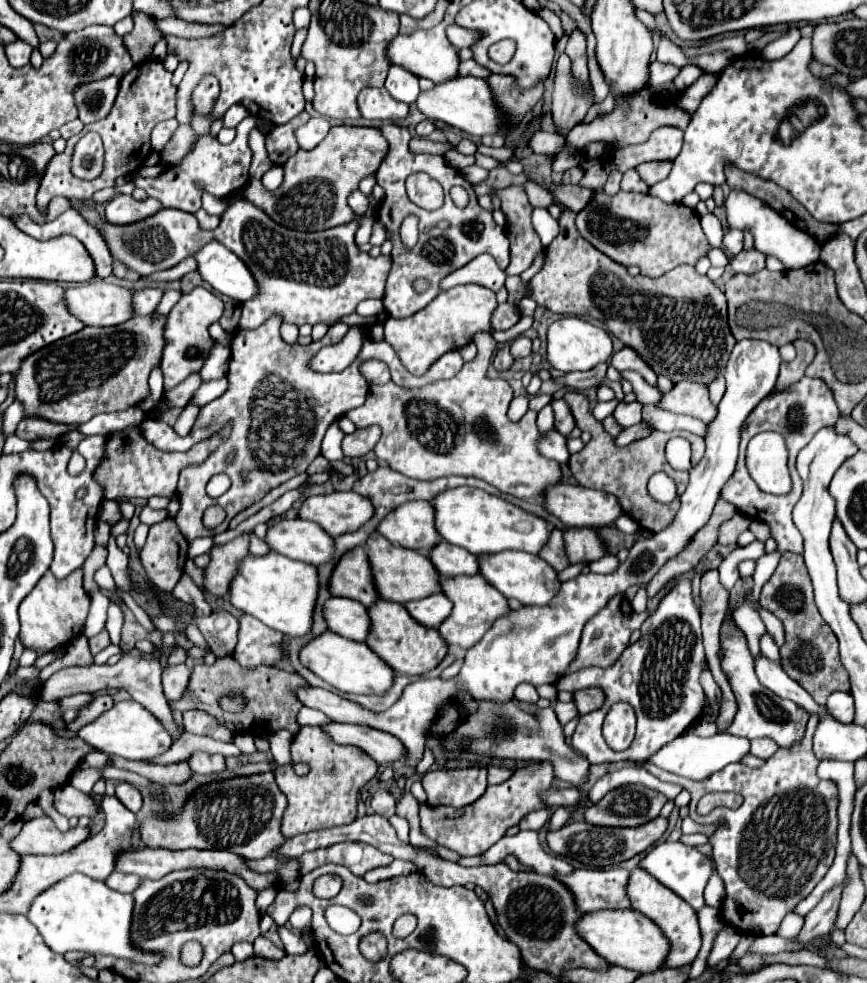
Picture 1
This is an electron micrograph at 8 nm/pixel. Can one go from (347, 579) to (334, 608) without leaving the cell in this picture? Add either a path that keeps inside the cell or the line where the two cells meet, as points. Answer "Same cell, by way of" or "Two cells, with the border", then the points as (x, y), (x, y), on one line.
Two cells, with the border (333, 595), (337, 597), (344, 597), (352, 600), (357, 600), (358, 602), (364, 604), (365, 607), (368, 607)

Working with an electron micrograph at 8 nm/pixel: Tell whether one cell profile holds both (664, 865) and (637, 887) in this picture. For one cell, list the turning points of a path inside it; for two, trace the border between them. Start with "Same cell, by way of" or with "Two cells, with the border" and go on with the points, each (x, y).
Two cells, with the border (639, 866), (650, 876), (656, 878), (660, 884), (678, 894), (680, 898), (685, 900), (685, 903), (688, 903), (697, 911)

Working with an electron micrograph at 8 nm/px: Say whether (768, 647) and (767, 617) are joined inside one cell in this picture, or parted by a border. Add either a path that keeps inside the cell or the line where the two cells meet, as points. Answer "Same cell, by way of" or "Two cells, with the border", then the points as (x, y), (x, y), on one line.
Two cells, with the border (766, 632), (768, 632), (768, 634), (772, 636), (774, 642), (776, 642), (776, 646), (780, 647)

